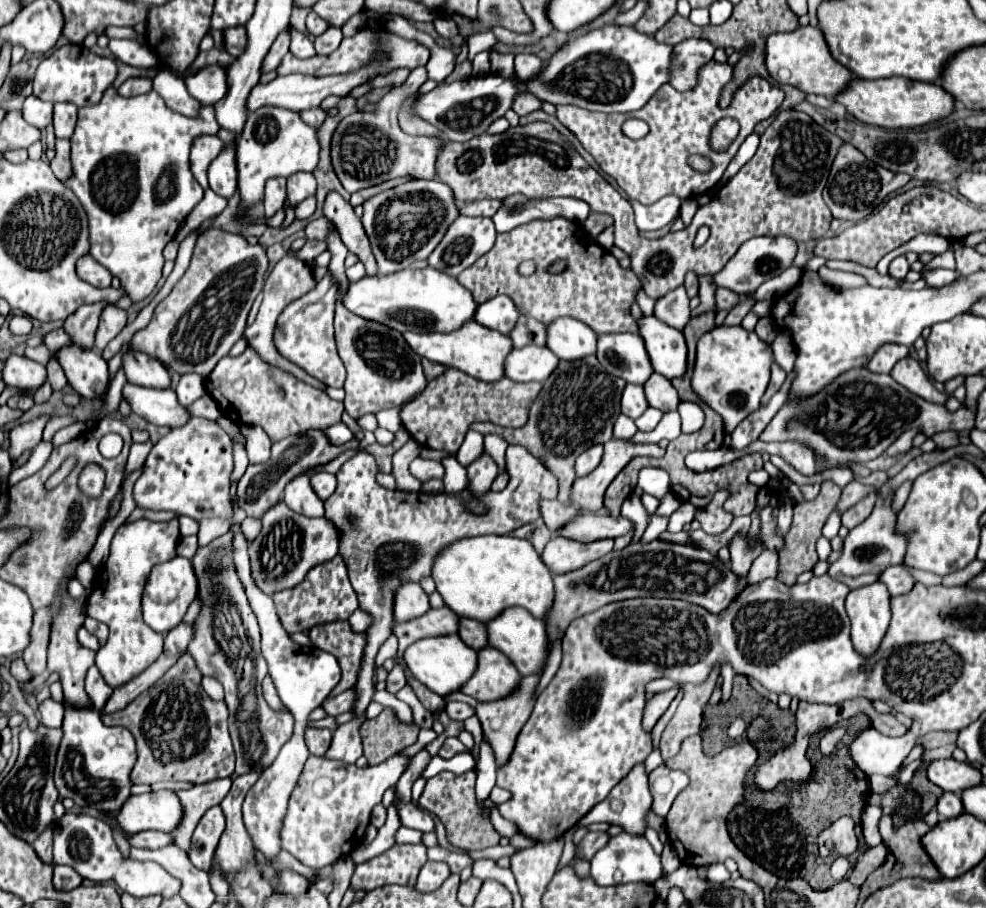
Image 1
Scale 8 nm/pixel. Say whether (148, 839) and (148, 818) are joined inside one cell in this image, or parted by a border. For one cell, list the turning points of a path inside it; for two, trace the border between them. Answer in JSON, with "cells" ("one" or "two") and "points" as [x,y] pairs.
{"cells":"two","points":[[130,834],[141,833],[141,831],[150,830],[162,831],[166,834],[172,834]]}

